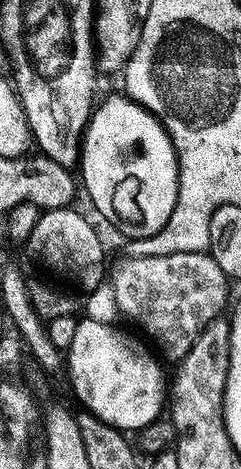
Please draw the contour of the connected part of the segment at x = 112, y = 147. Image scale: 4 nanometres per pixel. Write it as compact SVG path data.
M121 95L121 97L112 97L109 101L102 100L95 106L95 113L88 125L88 129L84 133L84 144L80 151L79 172L84 172L84 181L82 177L82 189L88 192L88 197L92 200L92 205L121 233L124 237L132 237L133 242L144 241L148 237L158 235L166 227L166 223L170 223L170 219L174 215L174 211L178 207L178 199L180 198L180 160L176 154L174 143L170 139L170 135L162 127L162 123L150 110L137 105L131 97Z

